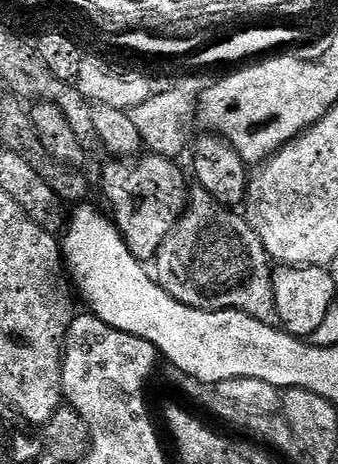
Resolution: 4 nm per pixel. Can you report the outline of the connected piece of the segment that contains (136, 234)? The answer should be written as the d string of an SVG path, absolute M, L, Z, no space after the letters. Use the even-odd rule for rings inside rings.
M141 155L132 163L125 159L110 162L101 173L101 181L105 184L105 197L113 207L112 220L131 255L143 263L152 262L163 243L180 225L185 206L189 204L191 185L185 182L184 171L171 157Z

